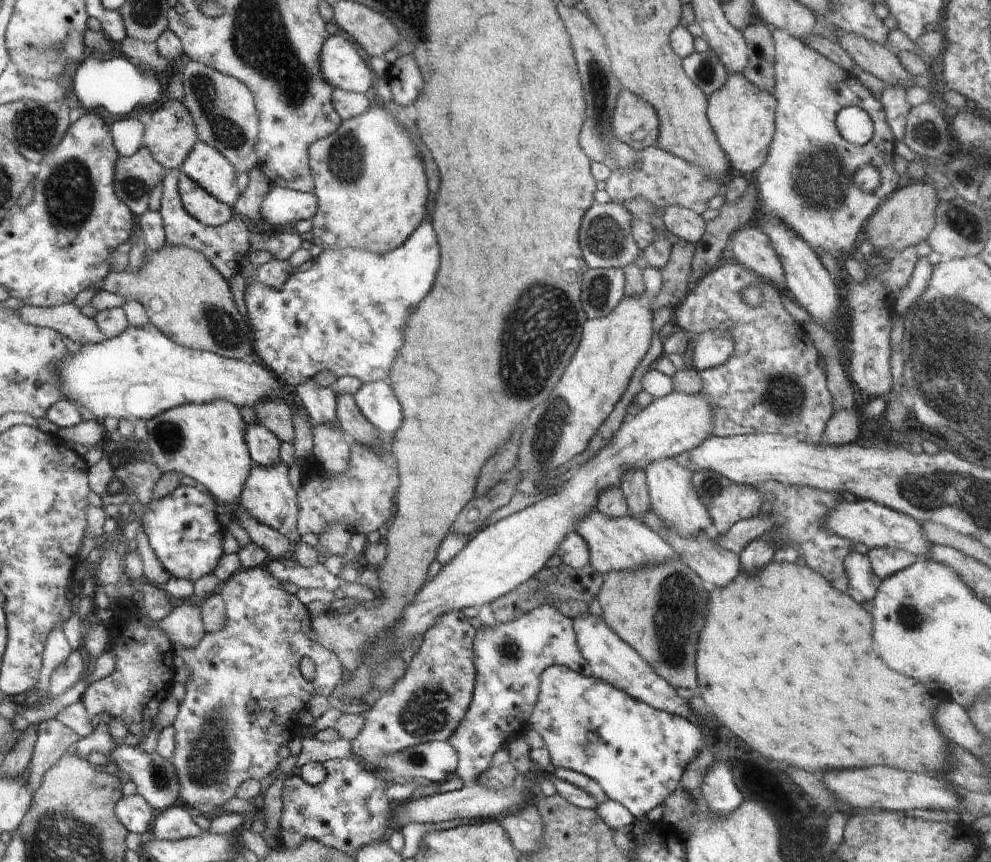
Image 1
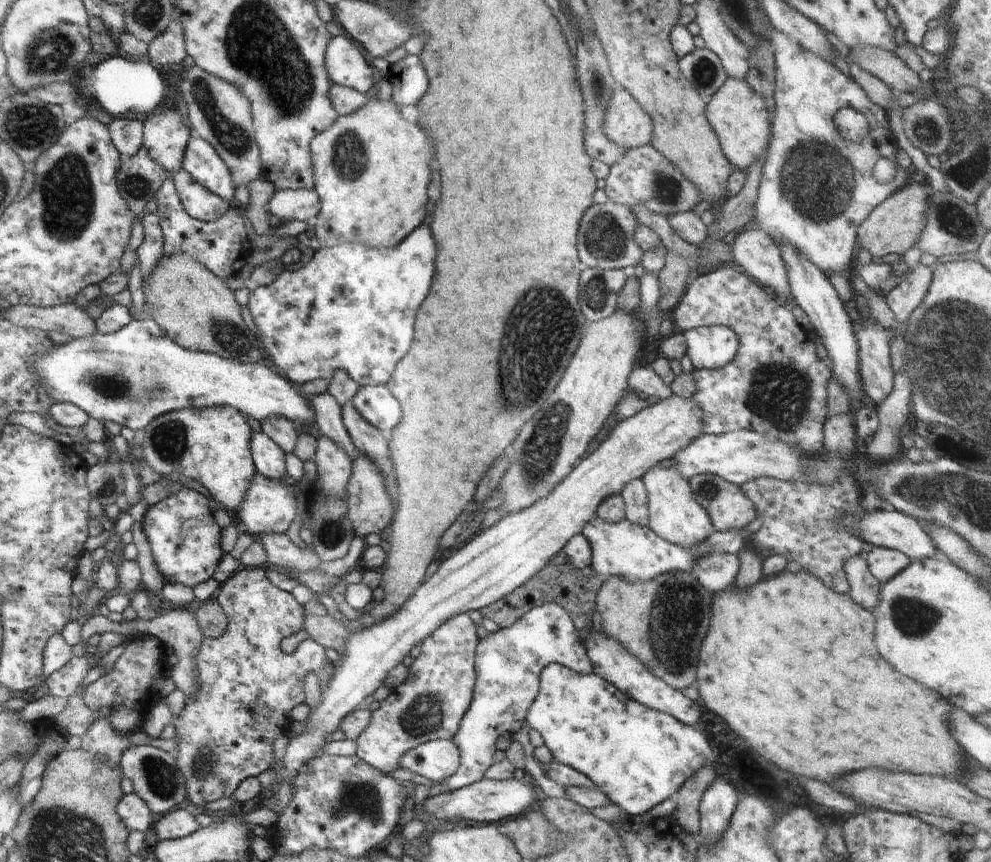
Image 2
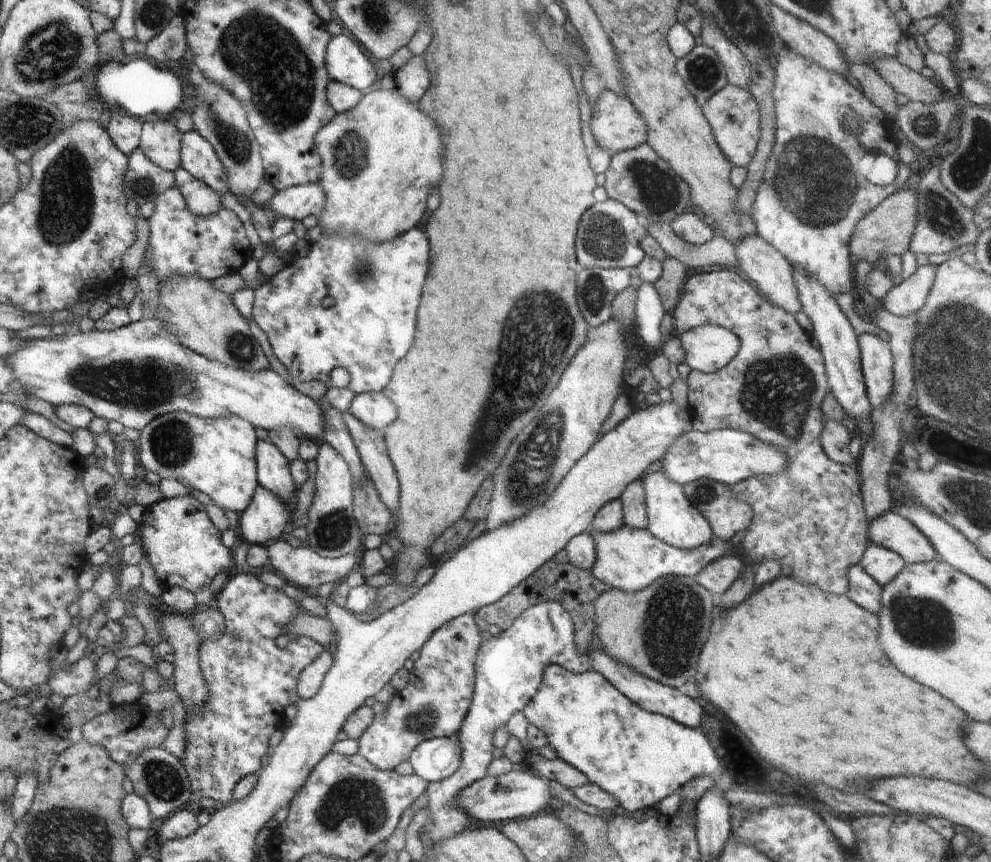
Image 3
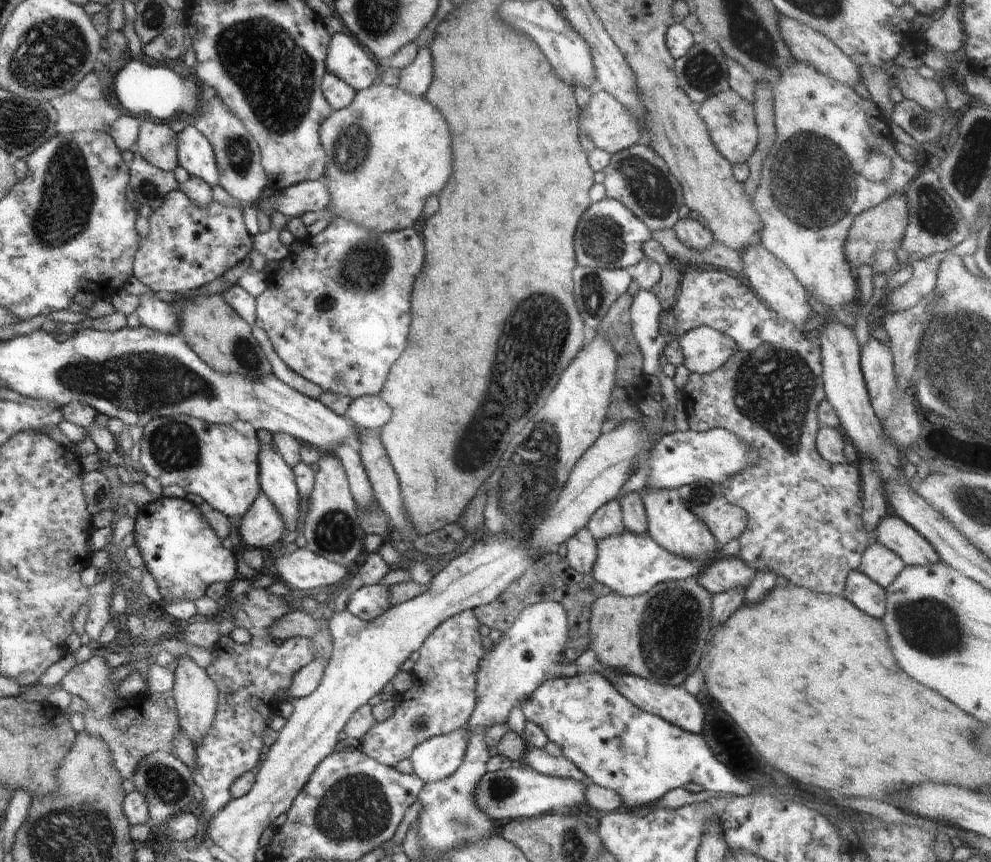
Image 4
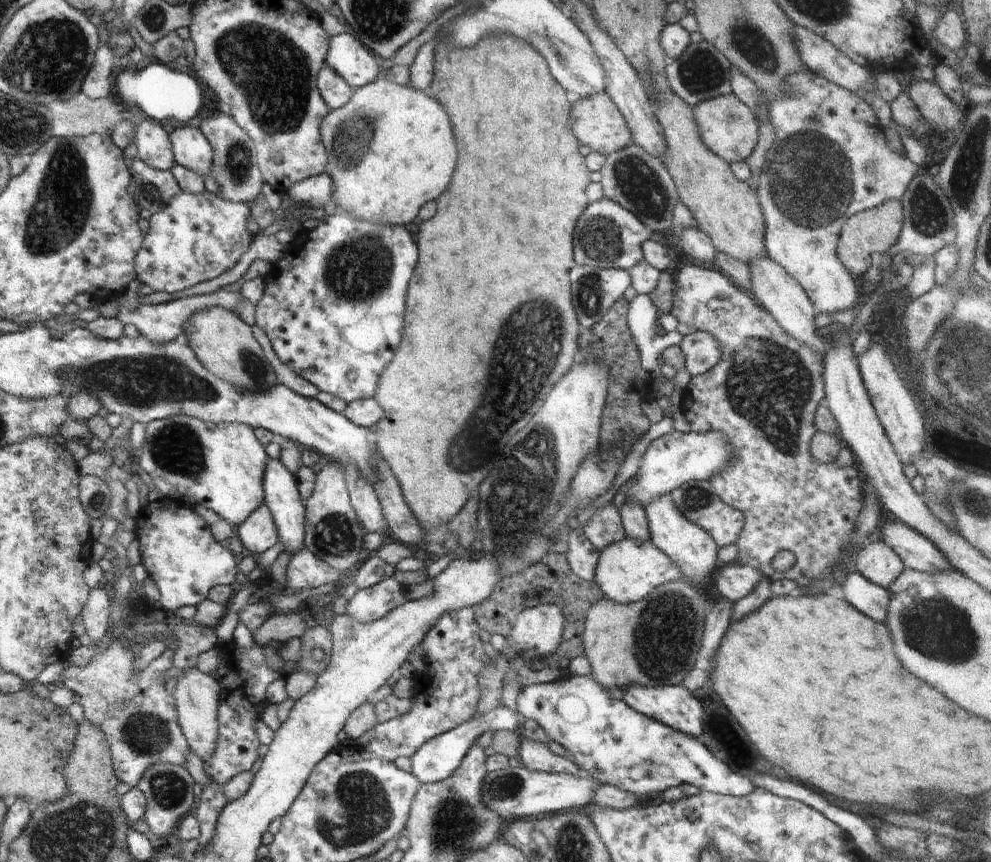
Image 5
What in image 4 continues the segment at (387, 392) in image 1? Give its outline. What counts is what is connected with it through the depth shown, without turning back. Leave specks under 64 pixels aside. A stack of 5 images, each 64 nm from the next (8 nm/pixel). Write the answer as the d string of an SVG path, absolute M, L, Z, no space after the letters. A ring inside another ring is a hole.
M378 395L365 396L349 404L346 417L358 429L377 433L391 419L392 410Z

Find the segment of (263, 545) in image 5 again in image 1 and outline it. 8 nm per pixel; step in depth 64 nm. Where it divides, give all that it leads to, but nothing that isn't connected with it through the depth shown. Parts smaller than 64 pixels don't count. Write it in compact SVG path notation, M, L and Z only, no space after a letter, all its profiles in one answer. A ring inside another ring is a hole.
M282 461L271 467L253 464L248 478L244 481L238 502L256 521L277 530L282 533L282 536L294 542L301 538L297 532L299 504L297 503L297 491L288 479L288 470L289 468Z

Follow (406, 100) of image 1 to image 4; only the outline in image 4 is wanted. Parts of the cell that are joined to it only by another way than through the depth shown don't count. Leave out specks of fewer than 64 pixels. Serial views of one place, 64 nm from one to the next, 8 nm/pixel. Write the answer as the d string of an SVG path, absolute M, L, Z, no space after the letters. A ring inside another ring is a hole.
M428 48L420 49L412 62L400 72L399 87L415 97L424 96L432 82L432 58Z

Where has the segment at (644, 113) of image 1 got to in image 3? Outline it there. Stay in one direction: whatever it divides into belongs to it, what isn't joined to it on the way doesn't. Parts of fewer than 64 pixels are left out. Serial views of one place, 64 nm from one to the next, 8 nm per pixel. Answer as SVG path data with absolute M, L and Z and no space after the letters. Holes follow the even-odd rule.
M606 89L592 107L591 131L604 150L617 153L647 142L647 124L626 95Z

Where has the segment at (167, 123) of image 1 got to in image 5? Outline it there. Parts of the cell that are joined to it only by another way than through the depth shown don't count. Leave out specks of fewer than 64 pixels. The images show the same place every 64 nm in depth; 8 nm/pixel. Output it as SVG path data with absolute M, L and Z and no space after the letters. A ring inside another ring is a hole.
M139 118L135 139L137 156L152 168L170 171L176 164L170 135L162 124Z

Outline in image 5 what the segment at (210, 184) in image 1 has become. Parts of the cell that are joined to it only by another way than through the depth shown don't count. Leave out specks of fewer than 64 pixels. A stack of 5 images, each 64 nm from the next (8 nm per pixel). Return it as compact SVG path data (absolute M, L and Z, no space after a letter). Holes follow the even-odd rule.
M176 127L169 135L176 163L198 175L212 176L213 150L198 127Z

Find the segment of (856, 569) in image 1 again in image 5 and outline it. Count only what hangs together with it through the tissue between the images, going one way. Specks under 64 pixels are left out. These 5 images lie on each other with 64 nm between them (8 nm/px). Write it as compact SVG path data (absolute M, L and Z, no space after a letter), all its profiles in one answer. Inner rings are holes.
M858 571L848 572L843 577L838 594L872 620L885 622L889 592L879 584L864 578Z

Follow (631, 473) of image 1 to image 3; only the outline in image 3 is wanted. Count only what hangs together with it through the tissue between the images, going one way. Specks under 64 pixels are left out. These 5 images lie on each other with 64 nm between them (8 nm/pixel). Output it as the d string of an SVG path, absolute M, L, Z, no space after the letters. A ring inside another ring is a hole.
M643 481L631 482L619 496L623 504L623 522L635 529L646 529L648 526L645 490Z

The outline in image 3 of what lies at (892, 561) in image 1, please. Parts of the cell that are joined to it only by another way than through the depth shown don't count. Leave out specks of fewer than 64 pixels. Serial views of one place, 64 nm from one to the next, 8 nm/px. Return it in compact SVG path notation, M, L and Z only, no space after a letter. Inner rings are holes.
M872 543L867 546L860 564L883 587L907 565L907 562L896 552Z

